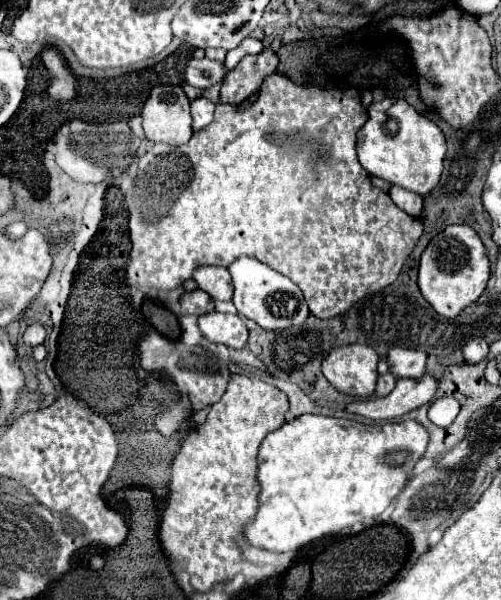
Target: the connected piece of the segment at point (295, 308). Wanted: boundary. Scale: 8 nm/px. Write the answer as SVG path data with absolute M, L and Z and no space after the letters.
M237 258L229 266L229 272L233 276L233 286L235 286L233 304L239 312L239 316L255 320L265 330L299 326L309 316L307 302L303 298L303 292L297 288L297 284L293 280L289 280L287 276L277 274L267 264L255 260L255 258Z

